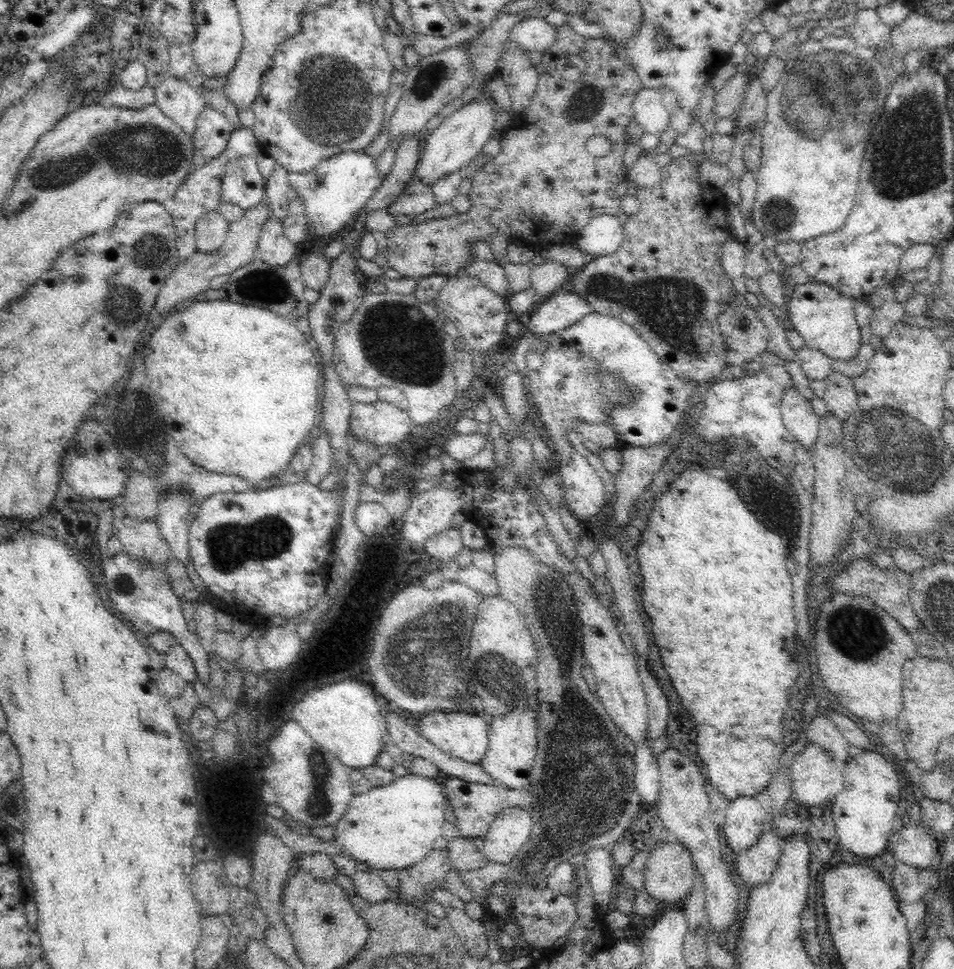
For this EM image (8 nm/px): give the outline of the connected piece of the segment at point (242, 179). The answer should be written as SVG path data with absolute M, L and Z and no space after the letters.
M238 156L224 166L220 180L220 200L236 204L245 211L258 206L266 194L256 156Z

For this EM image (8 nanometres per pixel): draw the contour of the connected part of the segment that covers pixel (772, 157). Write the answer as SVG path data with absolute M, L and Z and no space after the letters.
M831 31L821 40L811 38L806 40L800 45L798 52L792 52L778 84L767 92L766 124L759 132L762 136L762 154L760 166L755 172L756 194L751 217L755 228L764 236L774 237L778 242L801 243L803 240L836 232L838 228L842 228L858 192L858 176L866 152L866 140L870 140L870 132L874 132L874 124L878 124L878 116L882 116L882 106L888 94L888 86L889 80L885 68L875 60L874 49L859 46L848 34Z

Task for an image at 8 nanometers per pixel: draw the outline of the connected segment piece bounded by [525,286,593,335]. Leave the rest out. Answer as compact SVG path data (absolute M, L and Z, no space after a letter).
M566 287L542 300L525 318L526 330L532 334L556 333L582 320L592 307L584 298Z

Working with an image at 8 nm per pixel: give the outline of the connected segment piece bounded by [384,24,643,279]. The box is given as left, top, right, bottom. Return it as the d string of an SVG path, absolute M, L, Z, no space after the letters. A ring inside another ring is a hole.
M568 24L556 28L556 43L542 53L542 61L536 66L539 77L530 106L515 115L512 124L502 132L500 152L487 159L485 165L478 166L470 176L470 209L447 218L410 225L396 224L388 229L384 233L389 268L400 272L402 277L418 279L431 274L456 275L474 261L468 247L480 240L489 242L488 238L496 233L504 235L508 242L519 240L530 247L542 246L572 240L594 216L609 214L617 217L621 210L621 198L616 194L616 186L626 180L626 167L622 161L627 144L625 130L634 118L633 100L643 88L632 68L633 65L620 56L617 46L606 38L580 36ZM569 55L580 56L587 66L583 76L575 81L564 79L556 69L557 59ZM598 134L608 136L612 143L610 154L602 158L596 158L586 150L588 139Z

